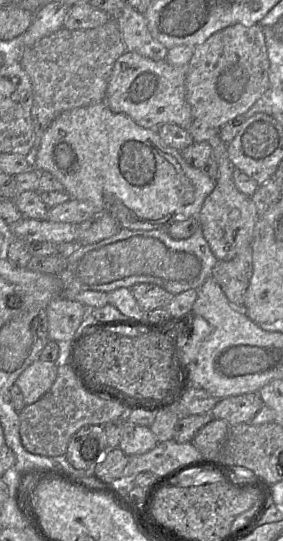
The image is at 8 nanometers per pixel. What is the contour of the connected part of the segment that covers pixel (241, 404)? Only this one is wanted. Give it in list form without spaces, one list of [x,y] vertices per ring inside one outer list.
[[[246,393],[219,399],[211,410],[213,419],[222,419],[229,426],[247,423],[264,405],[258,393]]]

